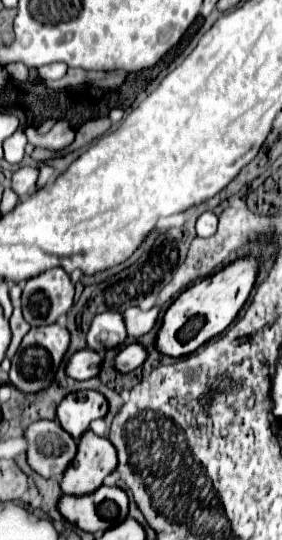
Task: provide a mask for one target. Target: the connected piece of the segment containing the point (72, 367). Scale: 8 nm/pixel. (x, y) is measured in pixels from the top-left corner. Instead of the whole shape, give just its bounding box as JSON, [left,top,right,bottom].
[66,349,102,381]

